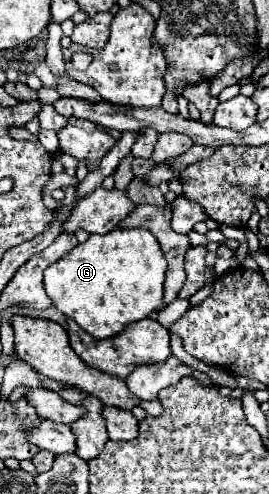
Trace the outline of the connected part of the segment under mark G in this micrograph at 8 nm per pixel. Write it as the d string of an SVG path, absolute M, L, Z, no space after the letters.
M115 228L109 234L91 234L87 242L77 244L57 262L45 270L45 292L53 304L67 316L73 318L93 338L111 338L119 334L127 324L143 320L155 312L163 302L167 262L163 260L157 238L143 228Z

